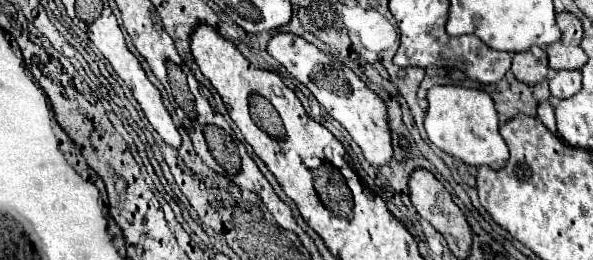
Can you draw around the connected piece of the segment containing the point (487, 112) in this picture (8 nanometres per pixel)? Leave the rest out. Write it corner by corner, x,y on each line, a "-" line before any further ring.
432,86
428,90
428,112
424,120
424,128
428,132
428,138
432,144
442,148
454,158
460,158
462,162
470,166
490,166
490,168
502,168
508,162
508,146
504,138
498,132
498,114
492,106
492,98
484,90
478,88
464,88
464,86

